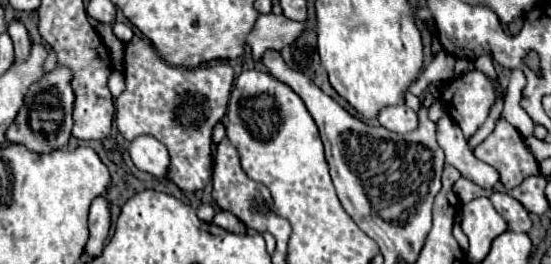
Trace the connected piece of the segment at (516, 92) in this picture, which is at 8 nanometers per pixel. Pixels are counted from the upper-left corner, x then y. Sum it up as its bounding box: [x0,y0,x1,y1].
[503,69,535,137]

